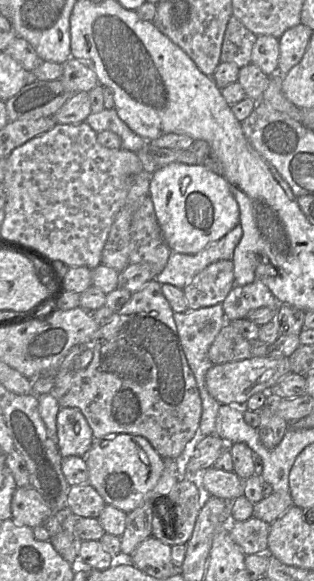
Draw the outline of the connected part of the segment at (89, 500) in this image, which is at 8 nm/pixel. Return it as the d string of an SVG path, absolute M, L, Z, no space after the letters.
M87 483L69 487L67 505L75 516L98 518L106 503L95 488Z

